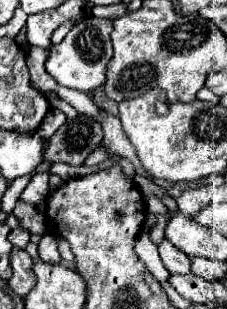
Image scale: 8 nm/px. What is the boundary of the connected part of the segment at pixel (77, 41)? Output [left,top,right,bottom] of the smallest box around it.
[45,18,113,94]

